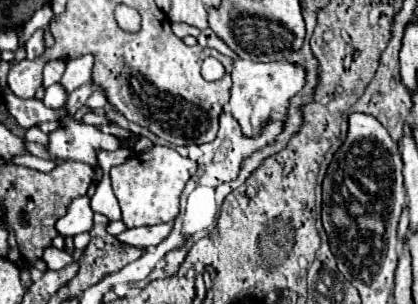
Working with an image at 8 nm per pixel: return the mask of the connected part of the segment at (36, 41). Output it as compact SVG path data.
M38 29L32 37L30 37L30 49L26 49L26 59L34 61L44 53L44 43L42 43L42 29Z

